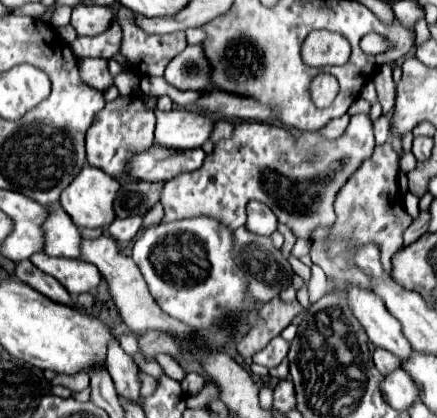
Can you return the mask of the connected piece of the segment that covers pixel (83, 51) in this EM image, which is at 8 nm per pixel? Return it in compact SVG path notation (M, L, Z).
M115 18L105 32L97 34L97 36L85 36L85 38L79 36L75 42L71 42L71 50L77 58L91 56L91 58L109 60L111 56L119 53L121 36L123 36L123 28L121 28L119 20Z

